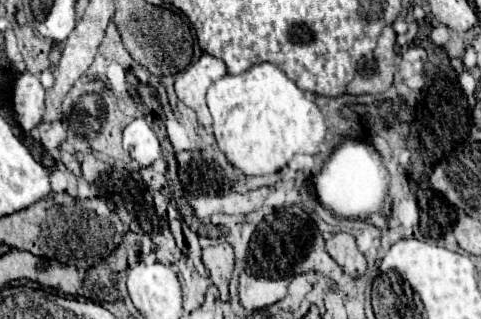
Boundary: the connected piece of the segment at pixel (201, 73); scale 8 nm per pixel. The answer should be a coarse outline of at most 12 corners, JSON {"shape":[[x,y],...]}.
{"shape":[[203,54],[175,76],[177,98],[211,132],[205,92],[227,74],[223,60]]}

